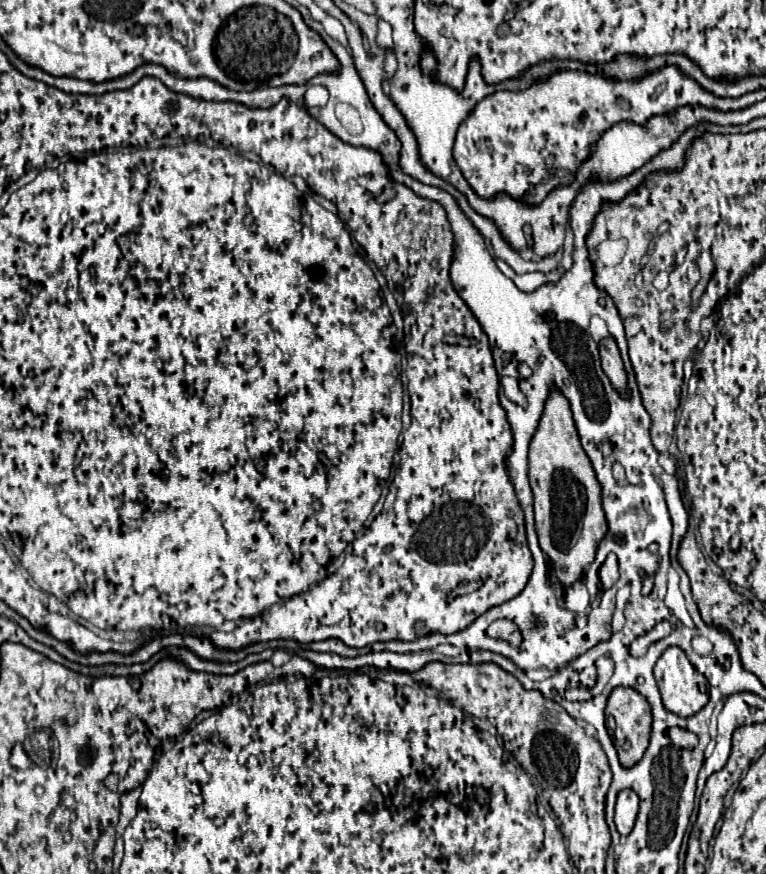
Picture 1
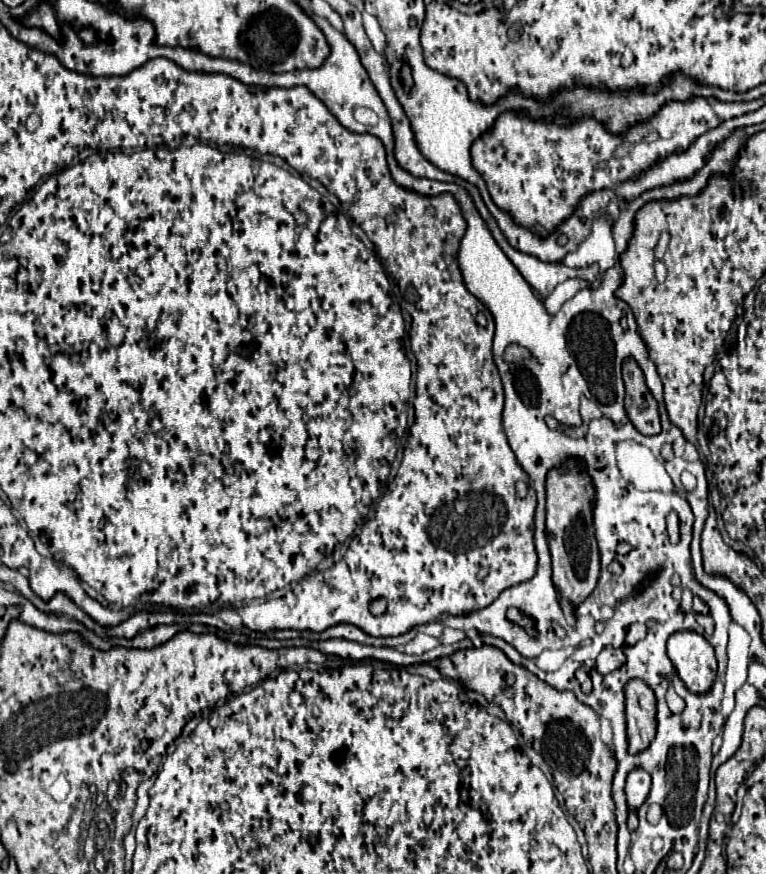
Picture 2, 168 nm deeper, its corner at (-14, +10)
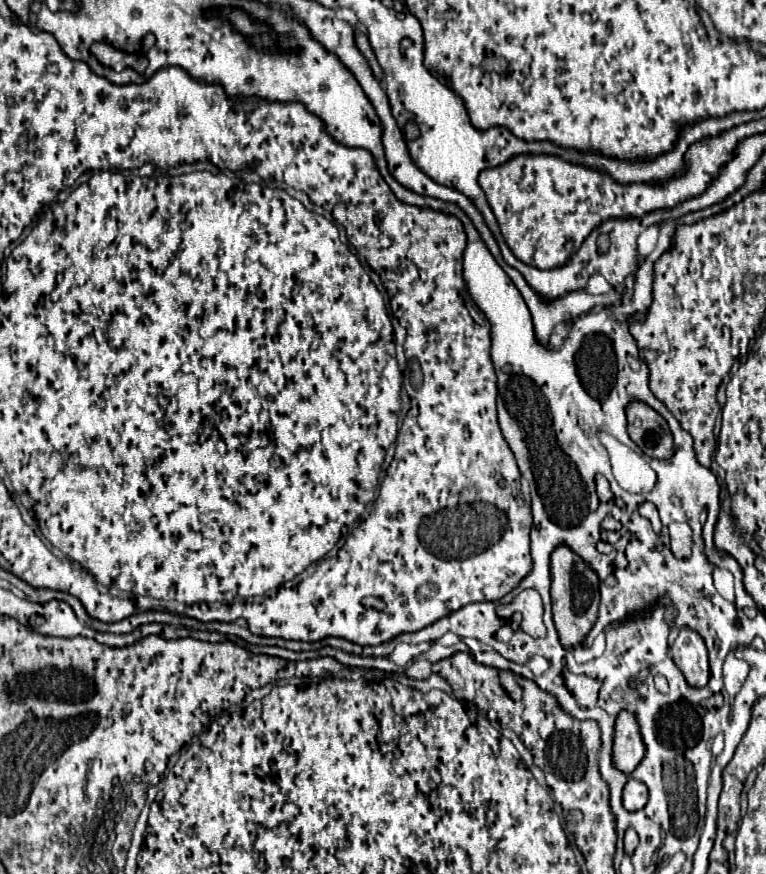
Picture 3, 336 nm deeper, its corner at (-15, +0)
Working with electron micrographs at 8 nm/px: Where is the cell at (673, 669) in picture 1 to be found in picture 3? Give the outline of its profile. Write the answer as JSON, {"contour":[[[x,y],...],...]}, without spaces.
{"contour":[[[687,626],[679,630],[679,636],[671,646],[671,656],[691,686],[701,688],[707,684],[709,680],[707,648],[703,638],[695,630]]]}

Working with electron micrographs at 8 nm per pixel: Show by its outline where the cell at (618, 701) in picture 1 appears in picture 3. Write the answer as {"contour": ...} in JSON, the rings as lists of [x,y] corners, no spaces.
{"contour":[[[627,710],[619,712],[613,734],[613,764],[617,770],[631,774],[645,756],[645,744],[641,740],[639,724]]]}

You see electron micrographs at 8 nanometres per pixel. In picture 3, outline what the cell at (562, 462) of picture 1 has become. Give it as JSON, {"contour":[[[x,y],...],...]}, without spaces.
{"contour":[[[559,546],[551,554],[551,574],[553,574],[553,582],[551,582],[553,622],[559,632],[561,646],[571,650],[585,640],[585,636],[589,634],[589,630],[597,620],[599,578],[595,576],[595,572],[591,572],[591,568],[587,568],[587,564],[583,564],[583,560],[579,560],[579,556],[575,556],[575,552],[563,546]]]}

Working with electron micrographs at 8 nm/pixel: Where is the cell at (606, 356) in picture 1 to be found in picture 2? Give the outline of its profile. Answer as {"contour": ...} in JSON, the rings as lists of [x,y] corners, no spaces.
{"contour":[[[634,358],[624,360],[622,364],[624,384],[626,384],[626,414],[642,434],[658,434],[660,432],[660,416],[658,404],[646,386],[646,378],[642,368]]]}

